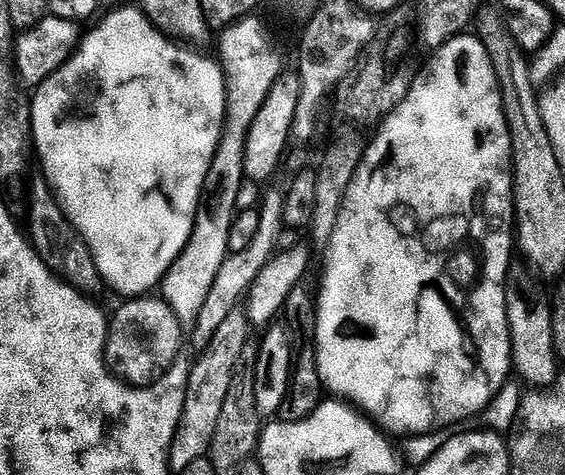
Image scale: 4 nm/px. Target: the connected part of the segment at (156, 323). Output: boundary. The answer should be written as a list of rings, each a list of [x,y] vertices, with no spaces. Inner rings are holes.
[[[133,297],[109,320],[109,340],[105,343],[105,362],[109,370],[131,387],[152,387],[160,384],[173,368],[173,362],[182,354],[183,330],[176,313],[164,298]]]

